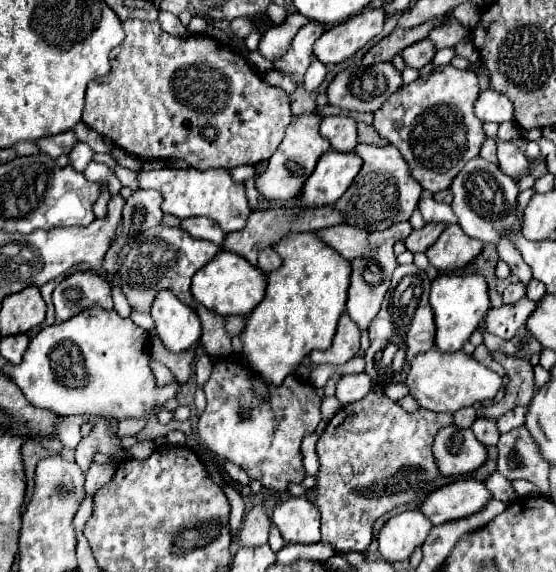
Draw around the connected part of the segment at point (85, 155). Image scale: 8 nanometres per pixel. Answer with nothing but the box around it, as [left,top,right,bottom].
[69,142,93,170]

